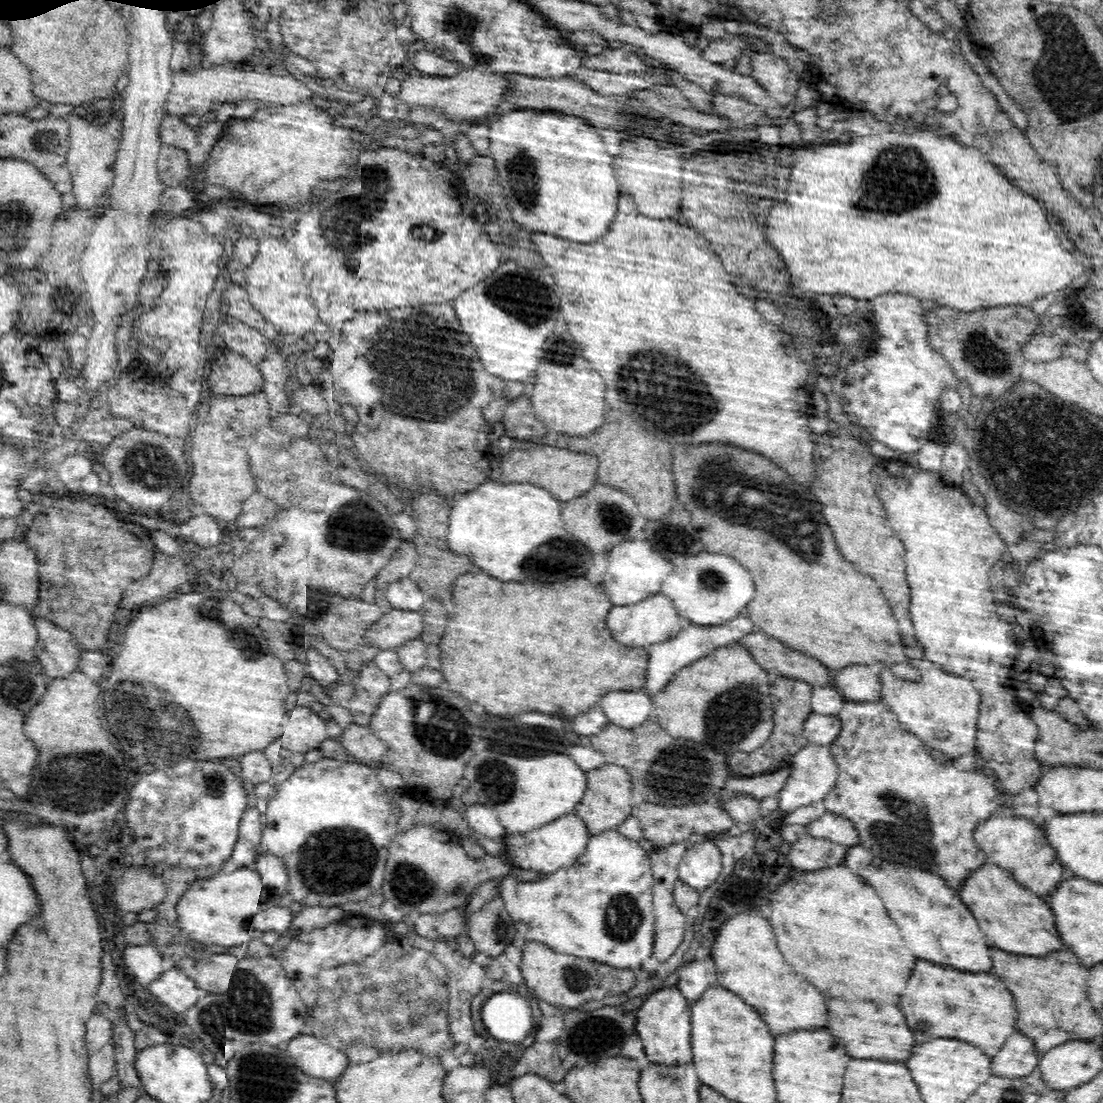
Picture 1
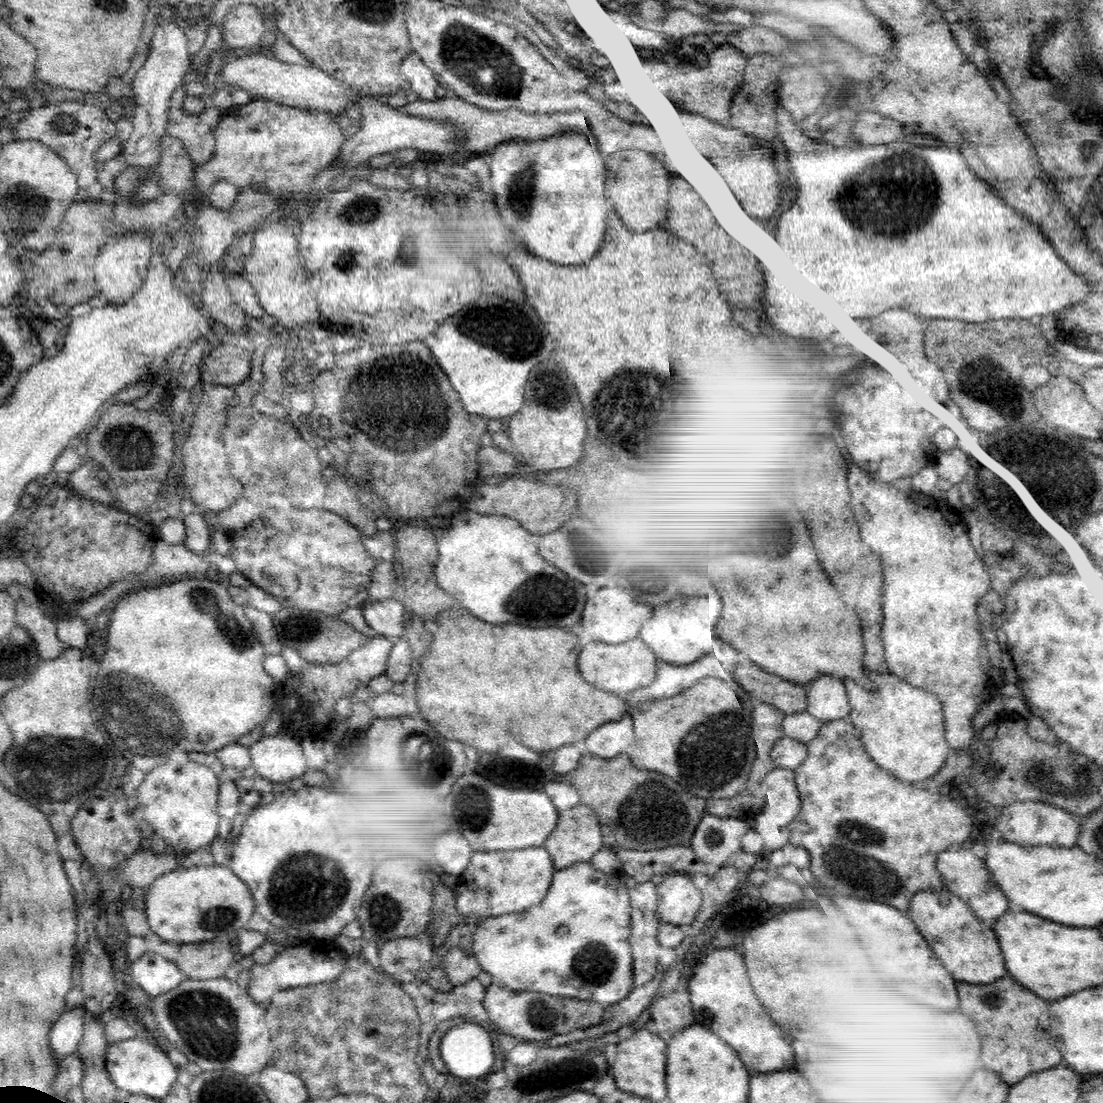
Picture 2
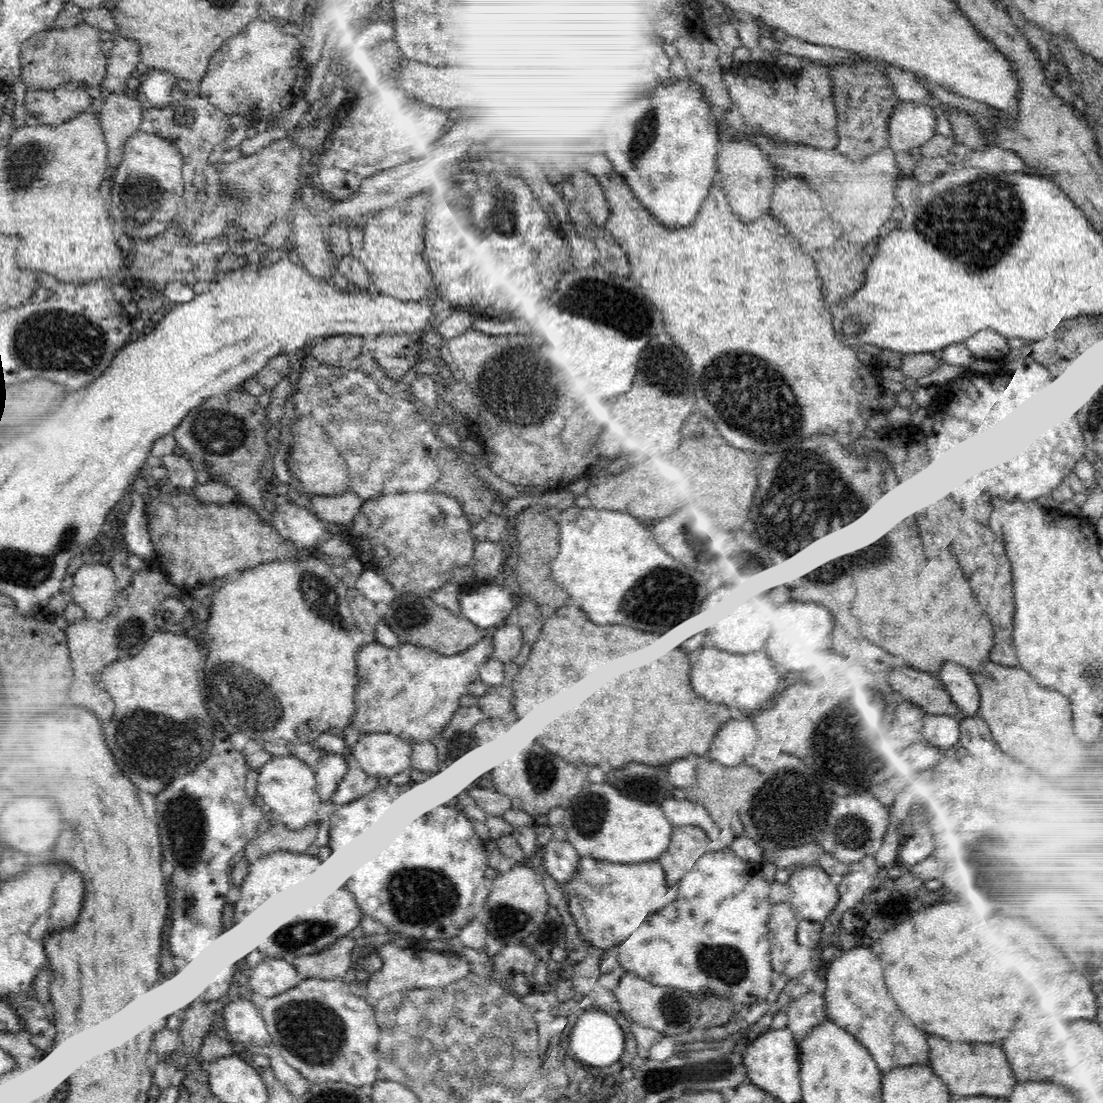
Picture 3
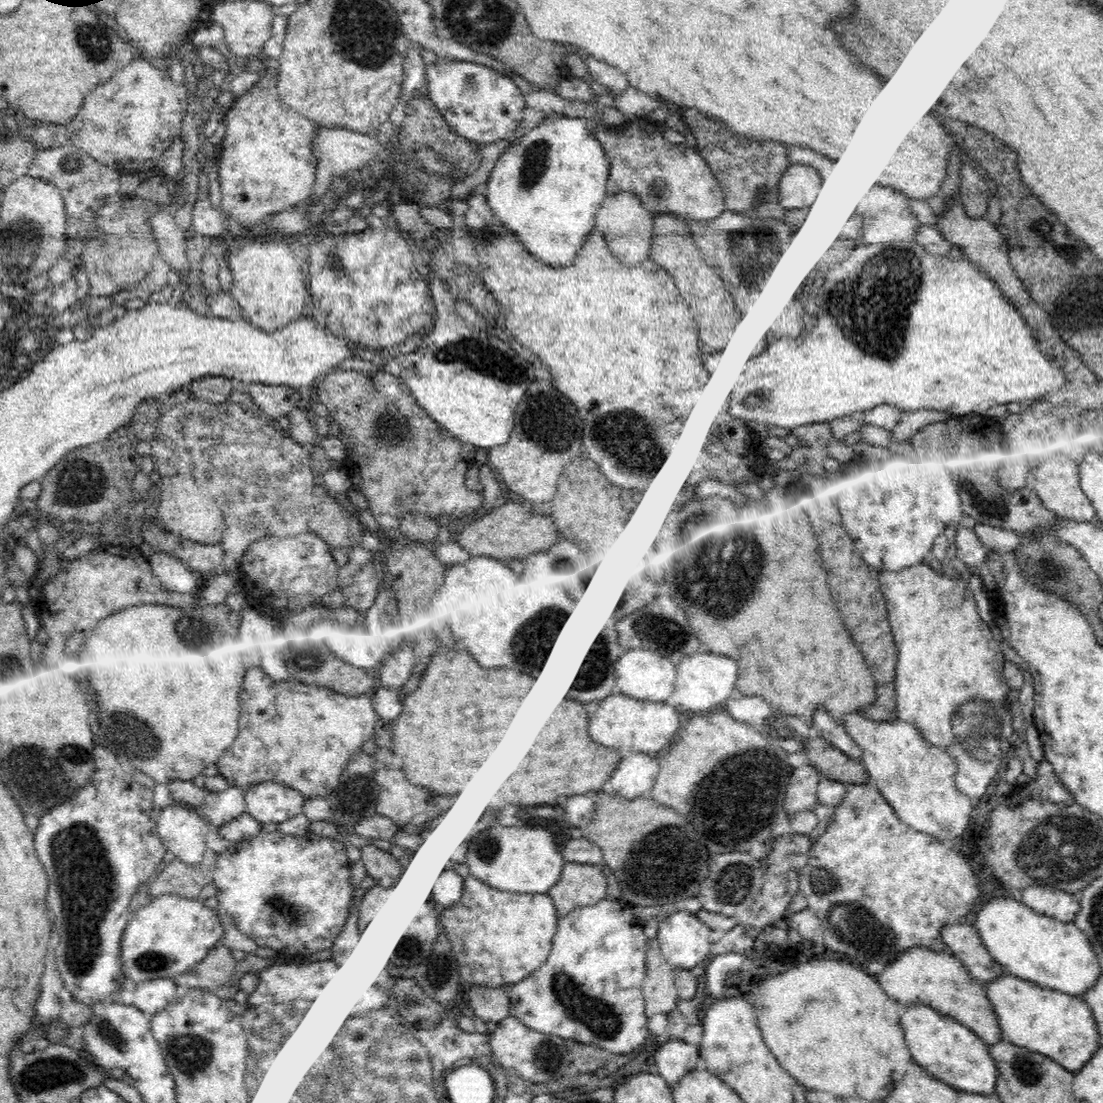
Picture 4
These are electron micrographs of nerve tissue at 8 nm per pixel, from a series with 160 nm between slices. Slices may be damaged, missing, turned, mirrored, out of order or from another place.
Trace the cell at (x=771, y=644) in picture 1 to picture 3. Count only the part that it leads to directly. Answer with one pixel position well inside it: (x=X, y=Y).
(x=925, y=690)

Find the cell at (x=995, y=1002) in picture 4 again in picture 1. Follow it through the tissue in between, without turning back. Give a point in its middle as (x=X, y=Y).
(x=1100, y=923)

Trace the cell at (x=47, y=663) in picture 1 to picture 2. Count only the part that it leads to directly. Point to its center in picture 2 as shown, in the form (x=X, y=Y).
(x=45, y=632)

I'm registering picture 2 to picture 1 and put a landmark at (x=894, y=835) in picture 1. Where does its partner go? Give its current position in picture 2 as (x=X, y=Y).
(x=863, y=864)

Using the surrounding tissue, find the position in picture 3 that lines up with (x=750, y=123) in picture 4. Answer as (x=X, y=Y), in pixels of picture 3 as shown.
(x=871, y=68)

